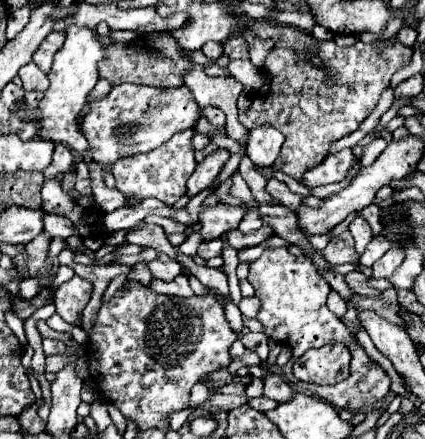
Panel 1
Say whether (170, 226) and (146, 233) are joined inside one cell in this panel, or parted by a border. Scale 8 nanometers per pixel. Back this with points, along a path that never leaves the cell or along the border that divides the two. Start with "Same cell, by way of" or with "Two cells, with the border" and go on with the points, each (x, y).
Two cells, with the border (145, 223), (152, 223), (157, 224), (158, 226), (162, 226), (164, 232), (169, 237)

